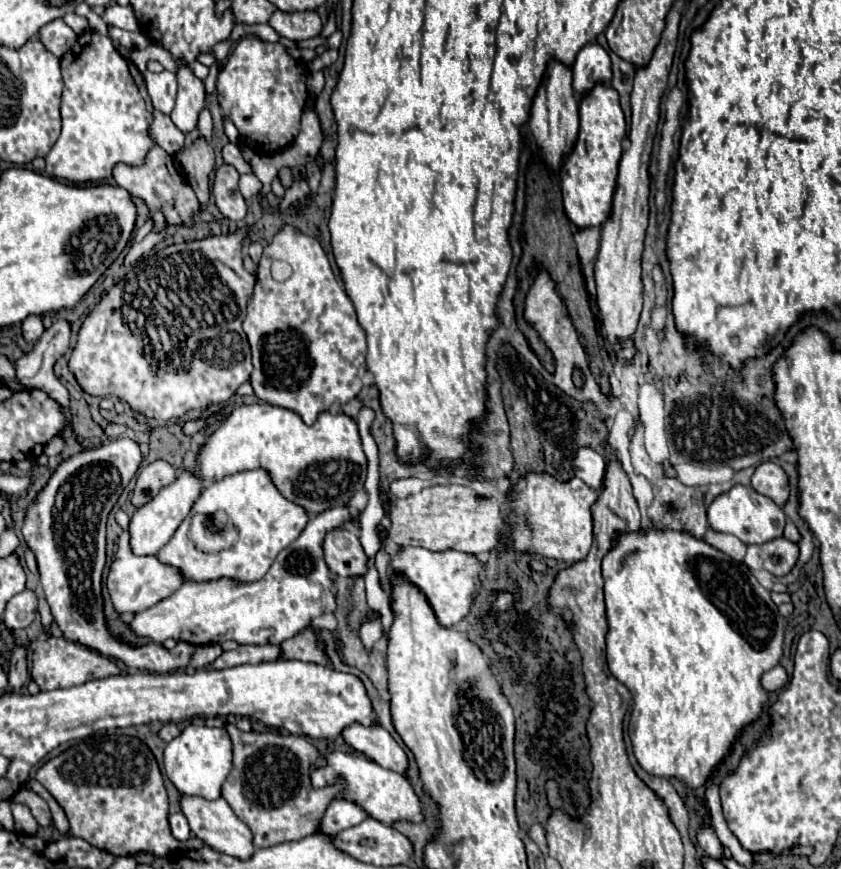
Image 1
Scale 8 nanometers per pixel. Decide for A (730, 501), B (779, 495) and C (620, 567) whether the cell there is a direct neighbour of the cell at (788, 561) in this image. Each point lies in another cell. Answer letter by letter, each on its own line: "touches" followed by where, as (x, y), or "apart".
A: touches (764, 542)
B: apart
C: touches (748, 566)

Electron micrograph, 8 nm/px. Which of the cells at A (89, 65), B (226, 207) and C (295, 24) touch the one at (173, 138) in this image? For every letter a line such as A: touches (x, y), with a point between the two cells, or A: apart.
A: touches (149, 127)
B: apart
C: apart

